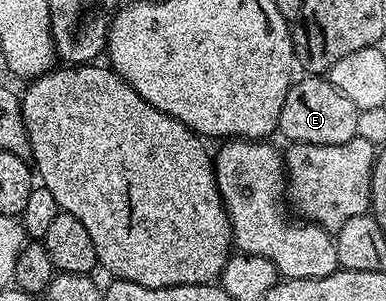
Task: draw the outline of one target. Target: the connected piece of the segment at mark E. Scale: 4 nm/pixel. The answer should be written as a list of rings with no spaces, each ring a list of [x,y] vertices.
[[[306,76],[292,81],[289,92],[285,96],[285,104],[281,107],[281,120],[278,133],[284,134],[288,143],[317,144],[332,146],[345,144],[357,136],[357,116],[360,110],[326,77]]]

